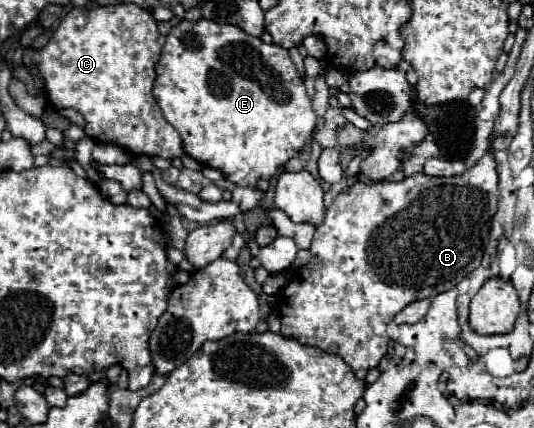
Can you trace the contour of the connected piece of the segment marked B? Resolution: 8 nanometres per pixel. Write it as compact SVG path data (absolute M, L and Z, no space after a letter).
M487 152L473 168L451 178L419 172L399 182L357 180L327 208L323 224L315 230L311 262L281 292L281 334L341 356L353 374L363 380L369 368L379 366L389 346L389 336L379 334L379 320L389 324L409 302L447 292L479 268L485 250L483 230L487 230L489 240L497 206L499 176L493 152Z

